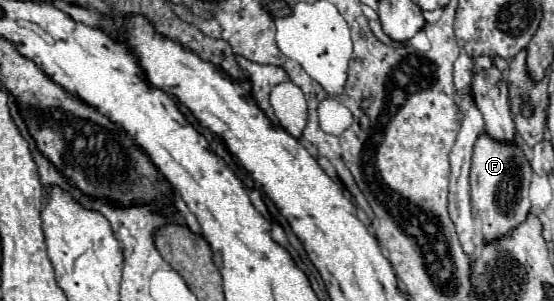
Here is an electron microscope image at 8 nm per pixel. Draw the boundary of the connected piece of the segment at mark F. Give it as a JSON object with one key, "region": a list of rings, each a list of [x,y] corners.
{"region":[[[479,133],[473,147],[471,163],[471,205],[479,211],[483,223],[483,243],[505,237],[511,229],[525,221],[531,201],[529,201],[529,181],[533,169],[525,157],[521,143],[499,143],[487,133]]]}

